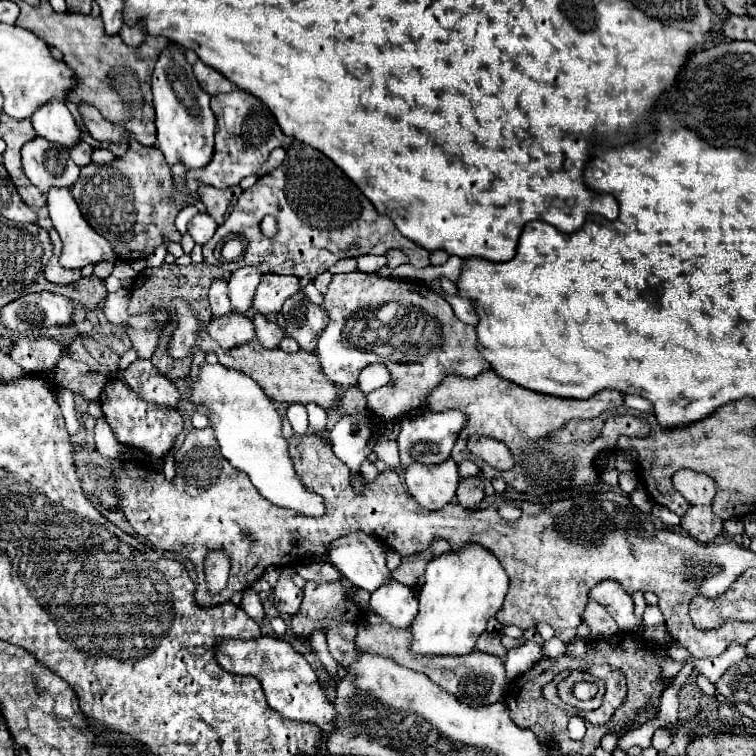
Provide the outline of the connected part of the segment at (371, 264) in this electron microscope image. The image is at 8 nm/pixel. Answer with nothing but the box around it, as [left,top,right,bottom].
[359,256,387,272]

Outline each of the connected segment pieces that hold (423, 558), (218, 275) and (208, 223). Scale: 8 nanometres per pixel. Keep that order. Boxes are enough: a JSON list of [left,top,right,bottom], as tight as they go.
[[393,548,433,588],[127,263,231,332],[187,214,217,246]]

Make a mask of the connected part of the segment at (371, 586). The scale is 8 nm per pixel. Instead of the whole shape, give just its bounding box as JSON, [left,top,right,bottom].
[325,532,391,592]

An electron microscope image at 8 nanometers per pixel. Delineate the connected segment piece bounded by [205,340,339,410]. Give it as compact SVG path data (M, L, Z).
M209 340L209 348L205 346L205 352L207 350L215 352L219 356L219 362L225 368L233 368L237 372L251 376L259 384L259 388L267 394L267 398L271 398L275 402L281 402L281 404L315 402L317 406L321 406L325 410L335 408L339 402L335 384L323 374L319 358L311 352L297 350L295 354L287 354L281 348L273 348L273 350L263 348L259 342L249 342L249 344L243 344L239 348L231 348L231 350L219 350L215 340Z

